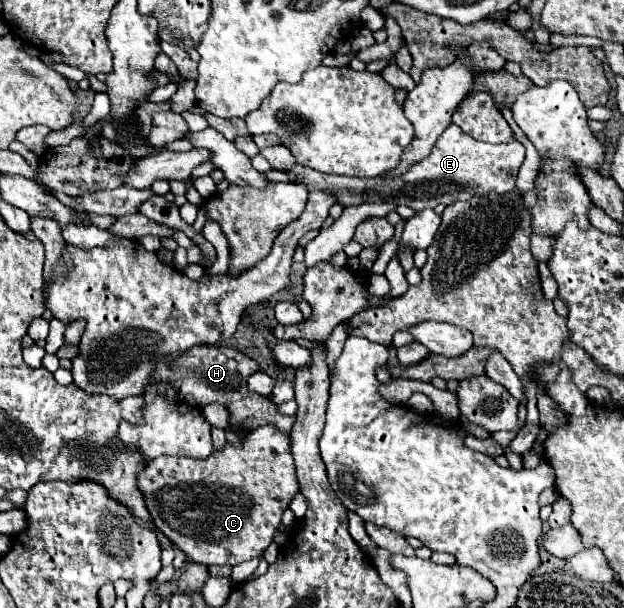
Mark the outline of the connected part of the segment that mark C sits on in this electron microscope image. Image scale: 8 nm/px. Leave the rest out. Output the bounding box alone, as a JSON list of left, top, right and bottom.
[138,424,298,566]

